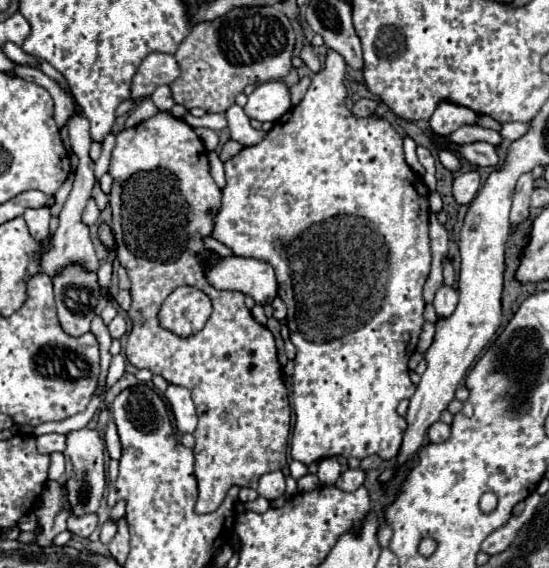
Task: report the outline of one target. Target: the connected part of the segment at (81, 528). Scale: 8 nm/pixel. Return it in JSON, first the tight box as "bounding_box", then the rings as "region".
{"bounding_box":[67,515,97,537],"region":[[[69,515],[67,519],[67,529],[77,535],[77,537],[89,537],[95,529],[95,523],[97,523],[97,517],[95,515],[85,515],[85,517],[75,517],[75,515]]]}

